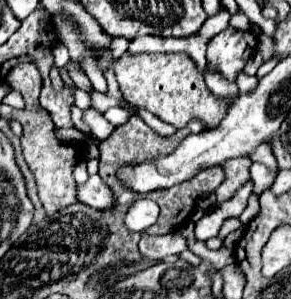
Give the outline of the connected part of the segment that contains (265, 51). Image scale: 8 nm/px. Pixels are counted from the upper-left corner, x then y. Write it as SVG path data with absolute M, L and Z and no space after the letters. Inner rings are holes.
M261 34L258 37L258 50L262 54L264 62L268 61L272 57L274 51L273 40L265 34Z

